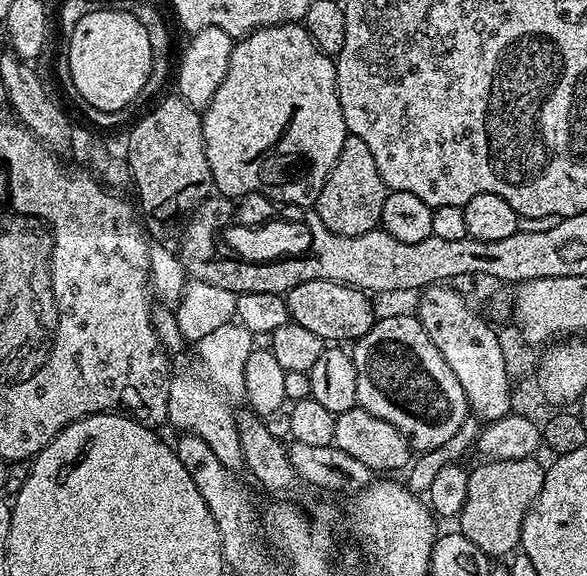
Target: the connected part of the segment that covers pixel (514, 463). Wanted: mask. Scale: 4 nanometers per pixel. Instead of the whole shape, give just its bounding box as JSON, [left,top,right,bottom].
[458,457,545,559]

